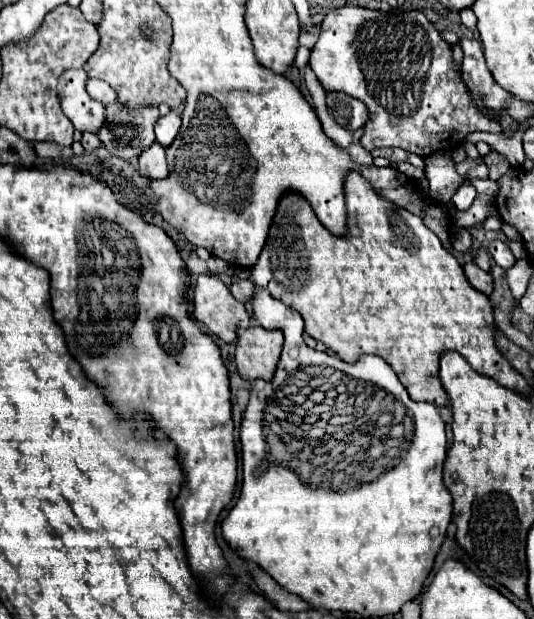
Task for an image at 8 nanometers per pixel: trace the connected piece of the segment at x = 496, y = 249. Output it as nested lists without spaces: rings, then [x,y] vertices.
[[[492,242],[492,246],[490,246],[490,254],[494,256],[496,264],[498,264],[500,268],[504,268],[504,270],[508,270],[508,268],[512,268],[512,266],[516,264],[514,254],[510,252],[510,248],[508,248],[504,242]]]

